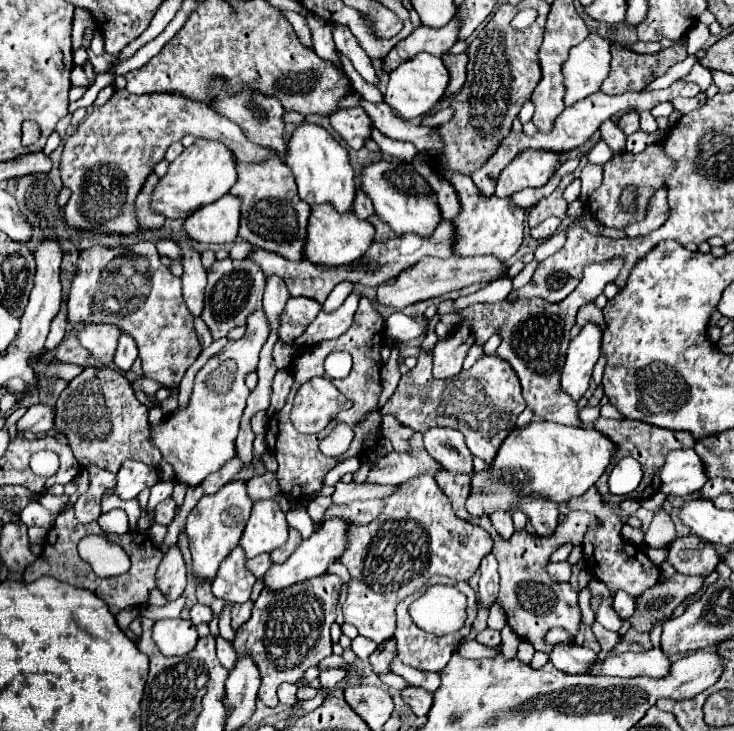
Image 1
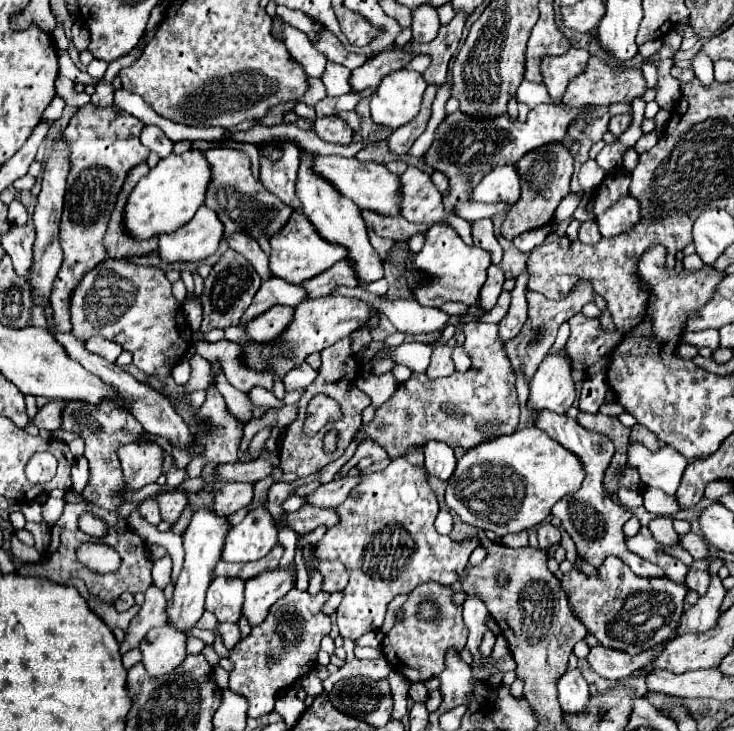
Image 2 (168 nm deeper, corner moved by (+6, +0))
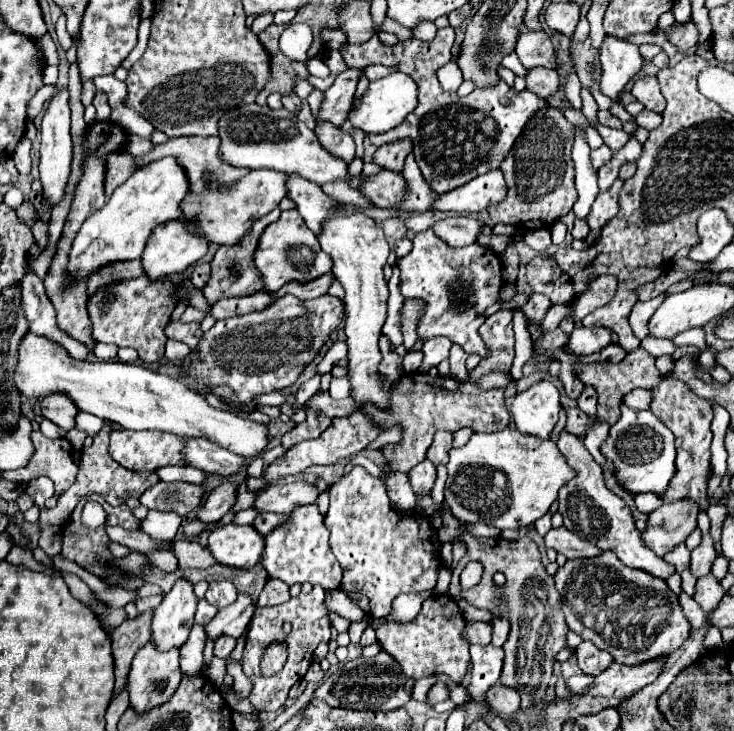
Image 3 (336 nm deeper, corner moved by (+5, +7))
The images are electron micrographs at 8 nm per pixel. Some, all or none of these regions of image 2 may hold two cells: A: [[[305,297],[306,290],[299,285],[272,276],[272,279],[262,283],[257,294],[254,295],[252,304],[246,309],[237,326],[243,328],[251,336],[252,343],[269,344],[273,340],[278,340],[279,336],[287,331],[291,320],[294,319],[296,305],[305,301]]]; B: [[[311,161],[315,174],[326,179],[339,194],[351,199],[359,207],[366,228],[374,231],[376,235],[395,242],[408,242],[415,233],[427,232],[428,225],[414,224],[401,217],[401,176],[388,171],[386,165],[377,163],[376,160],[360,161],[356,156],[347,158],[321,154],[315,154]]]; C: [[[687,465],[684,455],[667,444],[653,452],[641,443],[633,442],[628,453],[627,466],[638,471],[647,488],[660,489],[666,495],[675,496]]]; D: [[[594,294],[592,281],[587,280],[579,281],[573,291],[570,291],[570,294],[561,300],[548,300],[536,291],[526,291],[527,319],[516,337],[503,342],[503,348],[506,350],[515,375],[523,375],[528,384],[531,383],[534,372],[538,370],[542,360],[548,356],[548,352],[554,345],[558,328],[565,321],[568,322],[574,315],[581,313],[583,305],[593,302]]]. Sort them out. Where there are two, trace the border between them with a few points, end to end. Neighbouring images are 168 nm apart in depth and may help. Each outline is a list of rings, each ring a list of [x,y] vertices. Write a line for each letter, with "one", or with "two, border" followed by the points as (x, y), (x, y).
A: two, border (295, 307), (281, 303), (275, 304), (253, 318), (244, 328)
B: two, border (360, 211), (367, 209), (390, 216), (400, 216)
C: one
D: one

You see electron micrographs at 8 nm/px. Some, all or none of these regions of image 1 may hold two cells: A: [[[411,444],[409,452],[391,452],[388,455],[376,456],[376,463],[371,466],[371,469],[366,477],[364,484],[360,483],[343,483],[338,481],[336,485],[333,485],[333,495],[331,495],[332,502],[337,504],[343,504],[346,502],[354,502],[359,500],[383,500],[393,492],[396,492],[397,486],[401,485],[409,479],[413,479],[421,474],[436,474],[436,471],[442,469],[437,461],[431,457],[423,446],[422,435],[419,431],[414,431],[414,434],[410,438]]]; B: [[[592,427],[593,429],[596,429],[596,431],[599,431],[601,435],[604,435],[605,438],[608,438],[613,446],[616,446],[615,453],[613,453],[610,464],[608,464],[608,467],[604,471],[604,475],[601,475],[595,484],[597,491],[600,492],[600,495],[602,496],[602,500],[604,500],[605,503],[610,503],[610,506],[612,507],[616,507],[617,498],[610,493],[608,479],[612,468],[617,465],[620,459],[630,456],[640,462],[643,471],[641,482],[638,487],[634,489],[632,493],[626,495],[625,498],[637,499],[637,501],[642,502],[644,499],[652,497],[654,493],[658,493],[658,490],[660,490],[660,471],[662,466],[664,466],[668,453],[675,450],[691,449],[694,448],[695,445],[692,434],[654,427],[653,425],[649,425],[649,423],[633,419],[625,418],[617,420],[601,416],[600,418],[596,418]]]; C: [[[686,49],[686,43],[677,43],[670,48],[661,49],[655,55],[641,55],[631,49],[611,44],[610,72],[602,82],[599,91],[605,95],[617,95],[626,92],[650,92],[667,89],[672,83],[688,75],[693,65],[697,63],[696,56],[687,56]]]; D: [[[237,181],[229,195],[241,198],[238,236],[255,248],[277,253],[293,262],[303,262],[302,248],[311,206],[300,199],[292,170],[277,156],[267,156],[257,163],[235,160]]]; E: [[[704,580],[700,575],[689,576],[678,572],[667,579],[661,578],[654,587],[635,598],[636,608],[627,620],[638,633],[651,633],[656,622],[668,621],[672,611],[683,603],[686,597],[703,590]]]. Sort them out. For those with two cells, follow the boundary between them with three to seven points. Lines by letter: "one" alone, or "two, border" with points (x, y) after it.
A: two, border (364, 484), (380, 484), (396, 486)
B: one
C: two, border (687, 58), (672, 64), (659, 77), (651, 81), (643, 91)
D: one
E: one

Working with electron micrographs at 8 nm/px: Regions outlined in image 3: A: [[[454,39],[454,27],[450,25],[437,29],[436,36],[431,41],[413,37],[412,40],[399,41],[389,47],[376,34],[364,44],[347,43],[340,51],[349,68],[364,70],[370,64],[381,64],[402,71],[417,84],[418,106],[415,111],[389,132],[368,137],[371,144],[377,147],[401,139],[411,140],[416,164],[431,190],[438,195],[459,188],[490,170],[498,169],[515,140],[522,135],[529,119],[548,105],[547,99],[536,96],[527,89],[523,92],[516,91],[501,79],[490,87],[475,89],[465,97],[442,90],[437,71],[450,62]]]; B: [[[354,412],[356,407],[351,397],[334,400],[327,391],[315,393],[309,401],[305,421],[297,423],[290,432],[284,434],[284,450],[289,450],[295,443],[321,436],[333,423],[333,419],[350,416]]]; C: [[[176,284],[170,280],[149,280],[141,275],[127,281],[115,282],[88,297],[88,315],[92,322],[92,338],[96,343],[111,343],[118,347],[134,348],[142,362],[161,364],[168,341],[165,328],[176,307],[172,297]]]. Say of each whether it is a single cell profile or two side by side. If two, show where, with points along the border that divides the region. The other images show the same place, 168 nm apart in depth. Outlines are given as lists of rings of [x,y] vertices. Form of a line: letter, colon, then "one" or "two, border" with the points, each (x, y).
A: one
B: one
C: one

